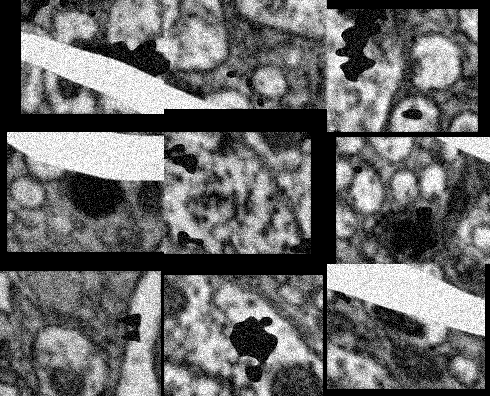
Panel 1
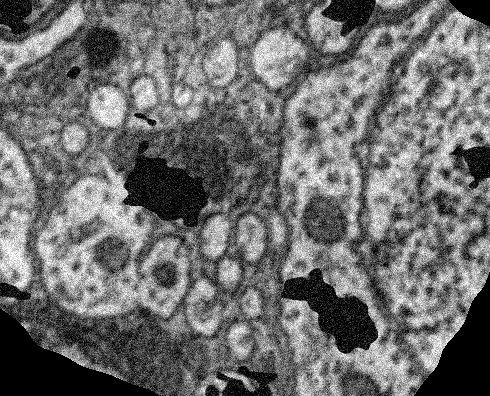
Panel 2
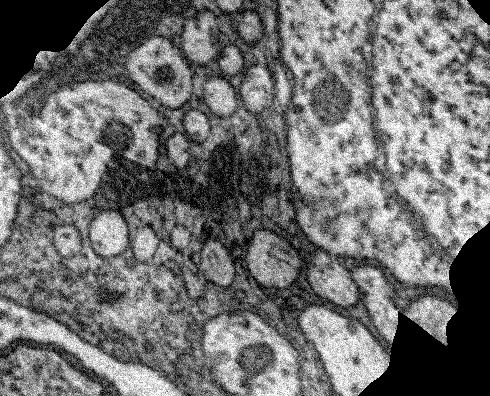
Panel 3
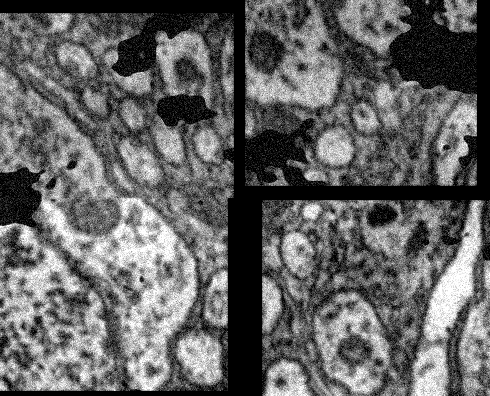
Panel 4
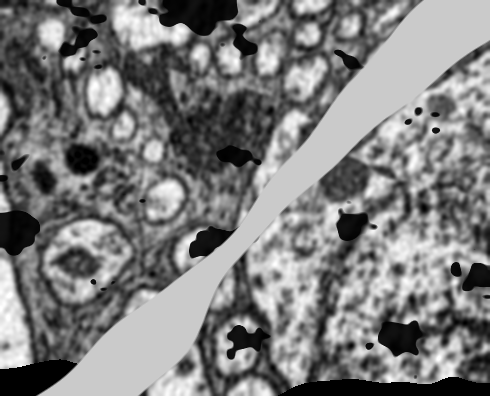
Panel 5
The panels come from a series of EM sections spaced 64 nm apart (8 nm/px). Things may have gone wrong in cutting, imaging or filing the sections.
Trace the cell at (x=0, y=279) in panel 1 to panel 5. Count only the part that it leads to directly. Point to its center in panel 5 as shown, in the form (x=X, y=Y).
(x=163, y=199)

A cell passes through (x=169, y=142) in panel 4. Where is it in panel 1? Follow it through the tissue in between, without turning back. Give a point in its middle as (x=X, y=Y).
(x=369, y=197)

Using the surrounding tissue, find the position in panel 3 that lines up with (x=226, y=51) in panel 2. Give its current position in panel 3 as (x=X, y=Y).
(x=225, y=280)

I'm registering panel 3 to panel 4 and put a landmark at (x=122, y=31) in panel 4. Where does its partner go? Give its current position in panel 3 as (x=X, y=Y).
(x=176, y=5)

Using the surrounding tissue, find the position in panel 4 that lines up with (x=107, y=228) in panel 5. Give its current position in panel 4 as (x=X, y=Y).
(x=334, y=295)

